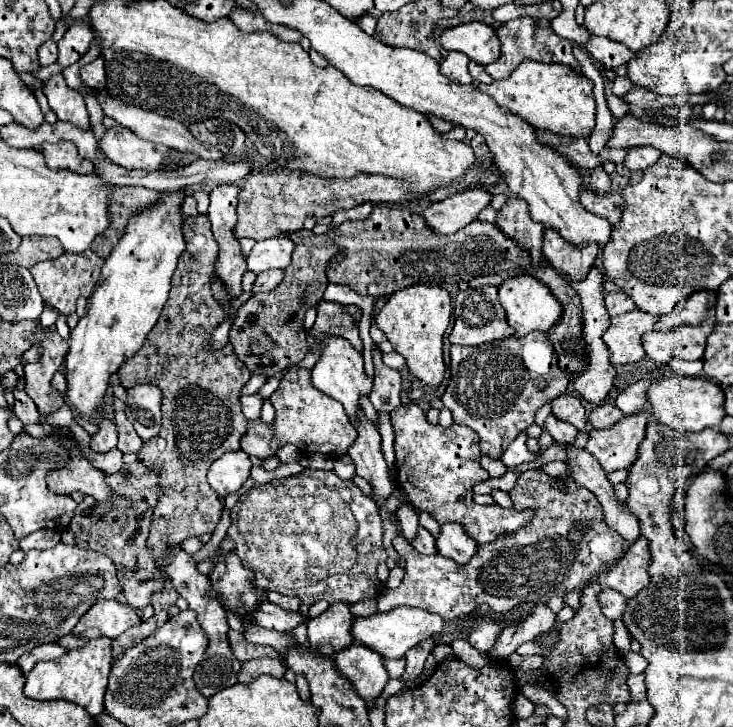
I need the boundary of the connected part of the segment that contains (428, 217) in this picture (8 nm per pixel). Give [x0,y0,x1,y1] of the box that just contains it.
[421,188,491,234]

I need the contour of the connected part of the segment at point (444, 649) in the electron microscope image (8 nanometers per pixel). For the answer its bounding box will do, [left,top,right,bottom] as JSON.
[433,644,455,664]

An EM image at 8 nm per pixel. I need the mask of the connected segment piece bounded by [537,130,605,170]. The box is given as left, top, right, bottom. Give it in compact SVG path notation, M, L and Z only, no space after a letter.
M537 130L541 134L541 138L545 138L549 144L553 144L553 148L561 150L561 154L565 154L565 158L571 162L571 164L577 164L579 168L585 168L585 170L593 170L597 166L603 166L605 160L597 154L593 154L587 146L587 140L577 140L577 138L565 138L565 136L555 136L551 132L545 132L545 130Z

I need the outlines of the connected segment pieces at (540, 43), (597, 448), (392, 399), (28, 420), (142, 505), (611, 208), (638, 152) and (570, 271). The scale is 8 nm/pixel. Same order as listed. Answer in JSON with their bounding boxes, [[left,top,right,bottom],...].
[[485,16,581,80],[587,414,651,472],[369,344,401,412],[13,390,39,424],[69,462,163,608],[581,188,625,226],[625,146,661,172],[543,230,597,280]]

